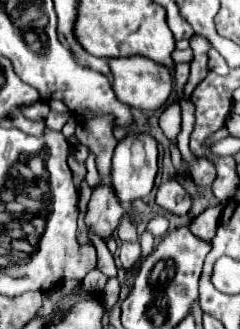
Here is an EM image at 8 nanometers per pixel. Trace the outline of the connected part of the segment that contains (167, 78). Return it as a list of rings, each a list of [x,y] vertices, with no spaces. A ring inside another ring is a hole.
[[[129,55],[129,57],[111,57],[107,59],[111,69],[111,87],[119,101],[123,101],[129,107],[145,109],[145,111],[157,111],[163,107],[173,91],[173,77],[171,71],[165,65],[159,65],[151,59],[145,59],[141,55]]]

